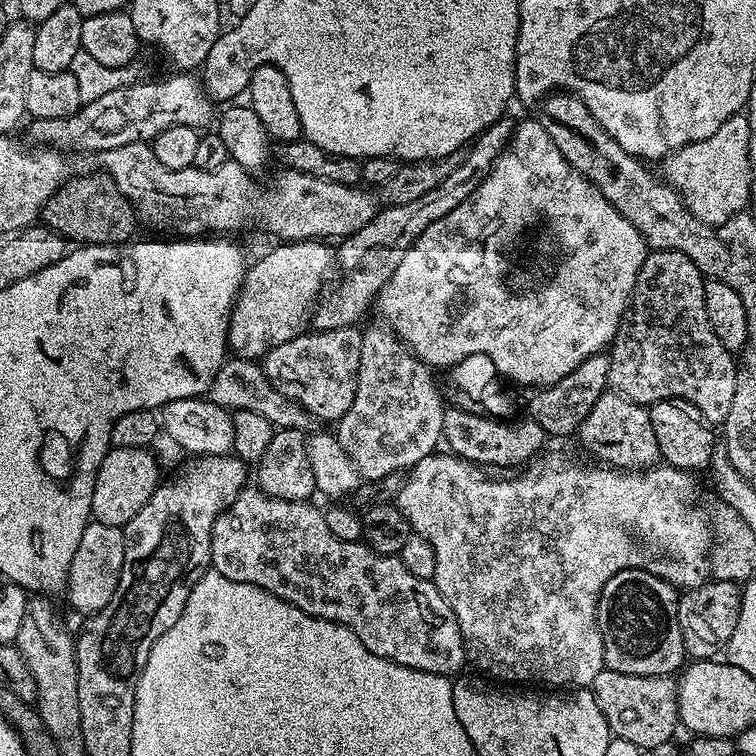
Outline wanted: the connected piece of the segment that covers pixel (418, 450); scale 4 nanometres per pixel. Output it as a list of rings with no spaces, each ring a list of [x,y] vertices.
[[[377,322],[363,329],[362,358],[356,379],[356,393],[350,410],[335,425],[334,435],[350,454],[354,466],[365,481],[373,482],[384,475],[401,470],[411,470],[422,458],[437,451],[442,440],[442,418],[446,401],[440,397],[433,369],[419,360],[411,350],[400,343],[399,336],[391,328]]]

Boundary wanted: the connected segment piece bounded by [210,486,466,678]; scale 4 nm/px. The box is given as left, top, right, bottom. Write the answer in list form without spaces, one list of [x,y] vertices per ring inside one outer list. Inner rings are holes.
[[[255,486],[244,487],[238,498],[234,498],[234,502],[230,502],[230,506],[218,514],[212,527],[212,568],[234,582],[265,588],[270,594],[306,614],[346,626],[369,656],[377,656],[389,664],[401,664],[419,672],[455,677],[463,669],[460,667],[466,664],[464,639],[458,618],[454,618],[454,610],[450,610],[435,583],[426,578],[414,578],[399,556],[377,556],[373,548],[360,540],[342,542],[342,538],[334,538],[326,527],[323,511],[314,505],[303,500],[265,496]]]

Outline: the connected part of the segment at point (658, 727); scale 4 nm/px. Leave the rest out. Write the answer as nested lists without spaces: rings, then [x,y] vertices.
[[[606,666],[590,685],[598,710],[602,710],[613,737],[632,742],[641,750],[667,744],[673,739],[680,724],[676,689],[677,681],[672,676],[631,676],[611,672]]]

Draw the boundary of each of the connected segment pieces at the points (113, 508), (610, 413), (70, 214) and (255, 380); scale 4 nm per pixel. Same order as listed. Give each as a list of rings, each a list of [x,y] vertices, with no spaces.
[[[109,448],[102,466],[98,466],[94,478],[94,498],[92,499],[91,519],[98,524],[123,528],[150,502],[154,490],[161,483],[160,468],[152,464],[148,448]]]
[[[607,391],[594,402],[590,414],[580,424],[578,439],[588,447],[599,463],[617,470],[643,470],[653,467],[660,460],[658,438],[654,438],[654,426],[650,426],[648,408],[627,400],[618,392]]]
[[[95,170],[96,172],[88,172],[85,176],[79,174],[73,175],[66,183],[61,186],[55,194],[50,198],[50,202],[46,202],[42,213],[42,220],[47,227],[52,228],[55,232],[59,232],[65,240],[75,242],[77,245],[85,244],[122,244],[133,239],[136,224],[138,225],[138,217],[136,209],[132,203],[126,198],[126,194],[122,194],[122,190],[118,190],[118,186],[114,182],[114,178],[110,178],[107,172],[103,170]]]
[[[225,359],[224,363],[220,365],[220,369],[214,374],[206,396],[218,406],[232,412],[254,410],[258,414],[262,414],[262,418],[271,422],[273,429],[276,430],[297,428],[299,432],[307,433],[313,427],[311,424],[314,424],[314,417],[304,407],[297,404],[295,400],[286,398],[286,394],[282,394],[272,385],[266,378],[263,367],[256,360]]]

